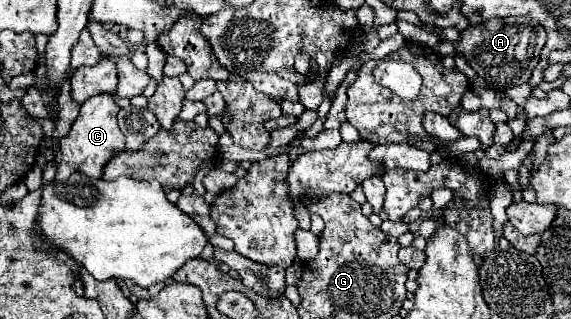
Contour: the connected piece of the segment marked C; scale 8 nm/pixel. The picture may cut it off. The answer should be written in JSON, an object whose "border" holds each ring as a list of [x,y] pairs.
{"border":[[[100,93],[86,99],[80,107],[78,119],[72,123],[70,133],[60,141],[60,163],[58,163],[58,175],[56,181],[66,181],[74,171],[80,171],[88,177],[100,177],[106,161],[110,161],[112,155],[124,151],[124,135],[118,127],[116,115],[120,107],[114,101],[114,95]]]}

